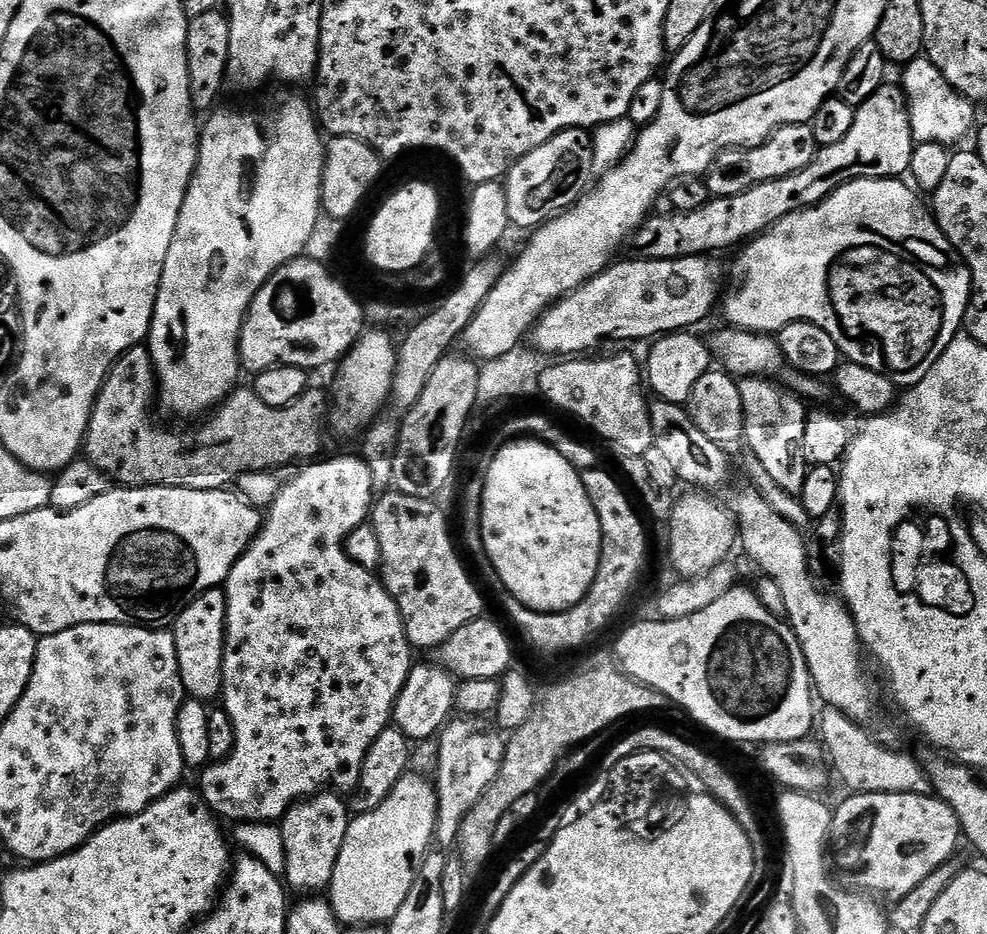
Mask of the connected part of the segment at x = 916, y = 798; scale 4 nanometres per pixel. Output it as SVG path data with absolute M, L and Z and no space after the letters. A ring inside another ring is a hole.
M857 792L845 795L845 797L840 805L835 805L832 813L832 821L836 824L837 830L847 830L852 824L852 820L856 820L856 816L860 816L860 812L865 812L867 808L876 808L876 828L872 828L870 843L866 845L866 850L862 850L860 861L864 863L863 874L866 882L873 890L881 888L892 899L892 902L900 901L903 896L910 894L910 890L914 890L914 886L918 886L918 882L922 882L922 878L932 874L941 865L949 863L953 859L952 855L955 854L960 840L962 844L960 822L954 814L954 810L945 800L940 799L935 794L918 792L911 792L910 794L898 794L897 792L870 794L869 792Z

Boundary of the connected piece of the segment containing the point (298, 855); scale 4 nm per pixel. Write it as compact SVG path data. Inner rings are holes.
M332 790L317 792L307 800L297 800L279 821L284 847L283 879L293 893L320 894L323 888L325 891L331 885L334 866L338 866L338 854L342 850L342 842L346 842L349 823L350 808L345 797Z

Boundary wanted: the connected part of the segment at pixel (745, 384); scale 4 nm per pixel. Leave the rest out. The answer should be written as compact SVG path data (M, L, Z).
M757 374L739 381L744 411L744 438L751 455L774 478L774 482L791 496L799 497L809 469L802 454L802 434L806 434L809 409L805 401L791 387L783 388L772 378Z

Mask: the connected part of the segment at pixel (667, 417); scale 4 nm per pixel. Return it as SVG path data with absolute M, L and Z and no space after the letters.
M657 399L650 408L652 414L652 435L654 446L662 450L662 455L674 466L677 481L684 480L696 490L712 490L720 488L728 480L728 456L721 445L710 442L698 426L688 417L687 407L671 404L665 400Z

